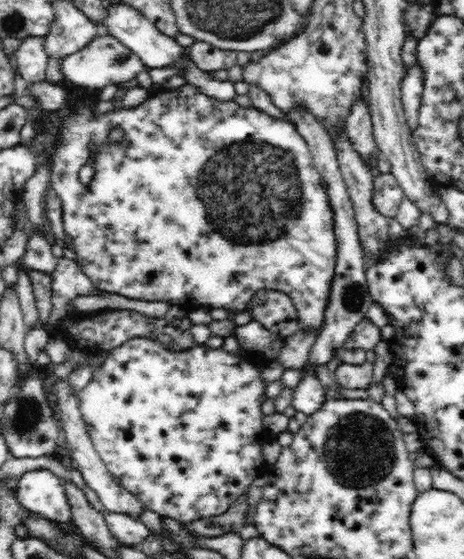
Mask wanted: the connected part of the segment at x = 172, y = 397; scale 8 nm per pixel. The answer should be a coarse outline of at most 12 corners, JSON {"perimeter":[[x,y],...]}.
{"perimeter":[[130,338],[79,390],[112,478],[186,524],[259,476],[250,350]]}

